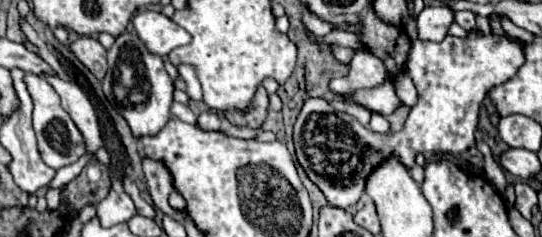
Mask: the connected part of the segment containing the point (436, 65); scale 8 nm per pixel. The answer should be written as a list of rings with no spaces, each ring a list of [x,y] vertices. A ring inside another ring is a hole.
[[[470,30],[468,38],[446,36],[442,42],[416,40],[416,42],[412,42],[412,52],[408,58],[406,74],[410,74],[414,86],[418,88],[420,100],[410,110],[408,120],[400,132],[394,132],[394,134],[371,132],[369,128],[348,114],[338,116],[340,120],[344,120],[352,128],[352,132],[356,134],[356,140],[360,140],[360,144],[364,144],[364,160],[360,162],[360,168],[352,176],[350,184],[336,184],[334,186],[330,182],[330,178],[316,176],[310,160],[304,154],[302,132],[304,132],[306,120],[316,112],[332,112],[332,106],[322,98],[306,100],[302,112],[298,114],[298,120],[293,127],[296,158],[298,158],[300,166],[306,170],[306,176],[322,190],[322,194],[326,196],[330,206],[338,206],[338,208],[354,206],[366,190],[366,178],[370,176],[370,172],[390,158],[398,158],[406,166],[406,170],[410,170],[416,164],[414,158],[418,152],[462,154],[464,150],[470,150],[474,146],[474,132],[478,126],[478,112],[480,112],[482,100],[486,98],[486,94],[490,92],[492,86],[510,80],[522,64],[524,64],[522,46],[512,44],[504,36],[492,36],[492,34],[480,36],[474,30]]]

